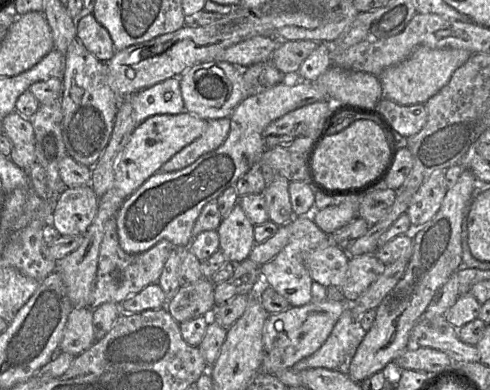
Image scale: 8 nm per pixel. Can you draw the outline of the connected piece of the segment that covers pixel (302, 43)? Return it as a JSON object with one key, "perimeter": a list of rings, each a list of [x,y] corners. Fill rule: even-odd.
{"perimeter":[[[313,40],[283,41],[272,54],[270,61],[284,74],[297,74],[301,64],[318,44]]]}

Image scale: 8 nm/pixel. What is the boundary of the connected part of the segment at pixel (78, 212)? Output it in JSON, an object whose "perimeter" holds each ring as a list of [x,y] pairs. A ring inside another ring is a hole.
{"perimeter":[[[91,185],[66,188],[53,212],[53,226],[62,236],[84,235],[93,223],[99,199]]]}

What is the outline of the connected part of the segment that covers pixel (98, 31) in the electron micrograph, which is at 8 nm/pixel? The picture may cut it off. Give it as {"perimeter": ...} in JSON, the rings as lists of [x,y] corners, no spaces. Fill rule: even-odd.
{"perimeter":[[[92,13],[80,16],[76,20],[77,38],[84,47],[99,61],[107,62],[115,54],[113,40]]]}

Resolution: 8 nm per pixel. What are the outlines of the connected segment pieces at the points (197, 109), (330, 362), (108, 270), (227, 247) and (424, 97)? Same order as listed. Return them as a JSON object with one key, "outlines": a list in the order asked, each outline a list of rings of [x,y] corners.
{"outlines":[[[[210,61],[194,65],[183,72],[179,80],[185,110],[207,121],[230,117],[246,97],[267,89],[260,84],[254,86],[246,84],[243,70],[223,61]]],[[[350,304],[342,312],[324,344],[291,368],[295,373],[310,368],[327,368],[348,374],[351,360],[365,332],[352,315]]],[[[116,215],[105,224],[100,244],[98,269],[94,289],[90,296],[89,308],[95,309],[105,303],[121,304],[125,299],[139,293],[145,287],[158,282],[164,265],[175,246],[166,239],[150,249],[136,254],[126,253],[119,245]]],[[[238,202],[222,219],[216,232],[219,236],[219,248],[223,251],[228,262],[239,264],[248,259],[256,244],[254,226]]],[[[420,47],[404,61],[387,67],[378,77],[383,98],[400,105],[425,104],[450,80],[454,71],[465,64],[473,54],[464,49],[431,49]]]]}

